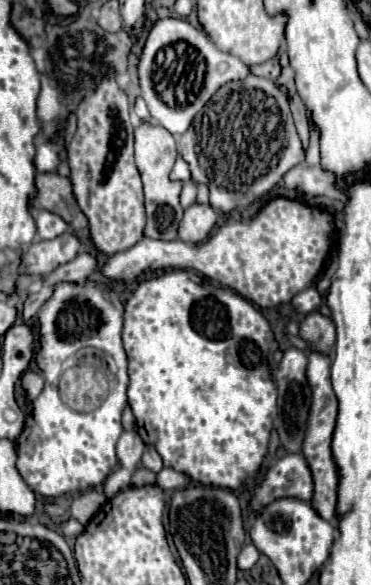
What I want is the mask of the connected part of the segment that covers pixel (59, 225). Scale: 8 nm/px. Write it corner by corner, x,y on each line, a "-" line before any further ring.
40,210
40,212
38,212
38,216
36,216
36,228
40,228
38,232
40,232
40,238
42,238
42,240
56,238
56,236
60,236
62,232
68,230
66,222
64,222
60,216
56,216
56,214
48,212
48,210

